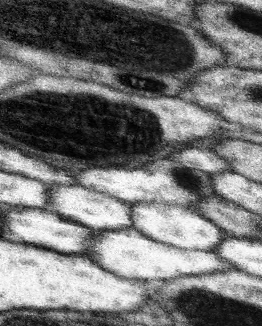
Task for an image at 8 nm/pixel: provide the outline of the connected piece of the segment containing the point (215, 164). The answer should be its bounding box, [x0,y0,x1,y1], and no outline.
[169,145,231,173]

